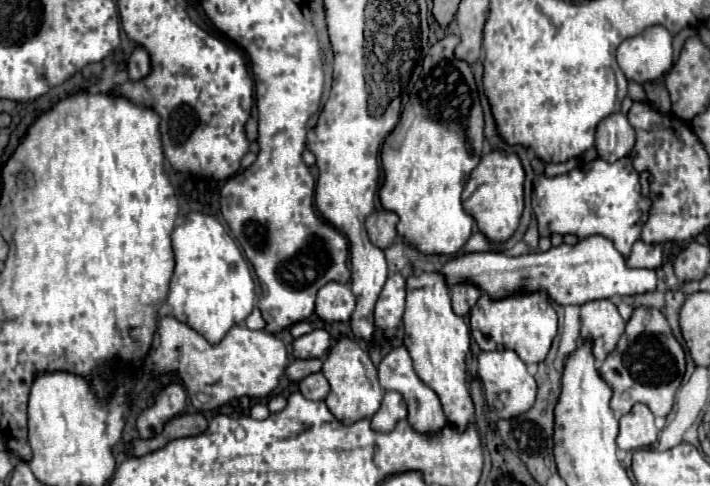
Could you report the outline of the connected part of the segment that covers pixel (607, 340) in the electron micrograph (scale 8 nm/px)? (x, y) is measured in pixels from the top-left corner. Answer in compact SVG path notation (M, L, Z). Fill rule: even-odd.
M591 300L581 306L581 338L593 340L593 356L597 362L603 362L615 350L623 330L625 320L611 300Z

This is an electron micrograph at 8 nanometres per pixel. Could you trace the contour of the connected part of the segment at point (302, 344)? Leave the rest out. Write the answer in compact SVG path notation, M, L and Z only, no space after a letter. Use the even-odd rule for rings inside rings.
M319 328L319 330L313 330L301 338L295 340L293 344L293 354L295 358L323 358L327 354L331 346L331 336L327 330Z

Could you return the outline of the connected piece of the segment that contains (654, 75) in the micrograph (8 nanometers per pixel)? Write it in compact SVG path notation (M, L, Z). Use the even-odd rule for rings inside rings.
M649 26L641 34L625 38L617 48L617 64L629 80L643 84L647 80L661 78L673 64L673 48L671 48L671 34L663 26Z

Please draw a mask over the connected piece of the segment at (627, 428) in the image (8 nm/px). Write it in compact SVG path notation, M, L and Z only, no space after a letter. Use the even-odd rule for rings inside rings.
M635 404L629 414L619 420L617 446L623 450L639 450L655 444L657 440L655 416L645 404Z

